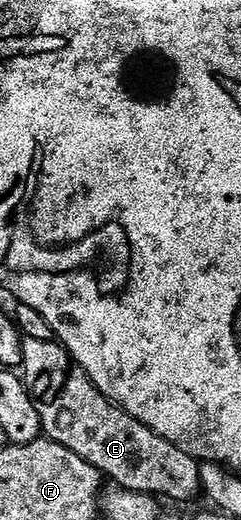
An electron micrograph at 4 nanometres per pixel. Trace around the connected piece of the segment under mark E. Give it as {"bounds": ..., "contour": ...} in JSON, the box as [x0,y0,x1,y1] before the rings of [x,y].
{"bounds":[20,338,202,502],"contour":[[[26,338],[22,343],[24,360],[20,370],[28,392],[32,396],[32,404],[36,404],[36,412],[40,412],[42,433],[56,444],[64,444],[68,452],[86,460],[92,468],[102,473],[103,479],[110,478],[115,487],[152,494],[159,499],[171,498],[174,502],[190,502],[194,497],[202,494],[202,481],[200,480],[200,463],[197,458],[188,456],[179,446],[164,440],[164,436],[156,436],[152,428],[140,424],[121,406],[110,401],[94,387],[94,383],[74,361],[66,347],[57,341],[45,342]]]}

